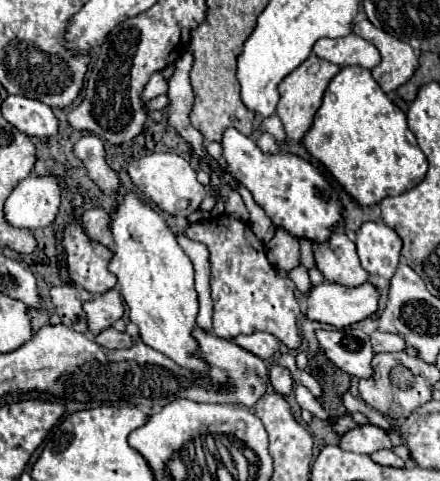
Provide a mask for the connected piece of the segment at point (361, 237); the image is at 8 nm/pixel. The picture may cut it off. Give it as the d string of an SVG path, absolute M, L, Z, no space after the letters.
M383 221L366 222L357 231L357 255L369 275L391 279L401 259L401 239Z

